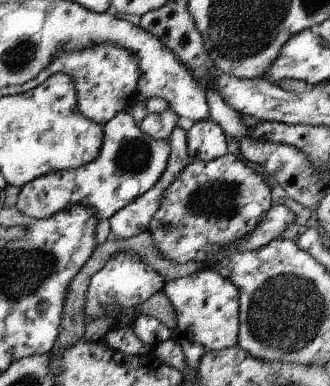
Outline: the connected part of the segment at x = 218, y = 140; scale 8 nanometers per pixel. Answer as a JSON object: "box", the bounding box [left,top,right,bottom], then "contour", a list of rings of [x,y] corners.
{"box":[186,118,228,162],"contour":[[[210,118],[195,122],[186,134],[192,160],[210,162],[228,153],[225,131]]]}

